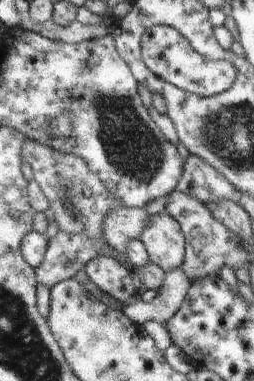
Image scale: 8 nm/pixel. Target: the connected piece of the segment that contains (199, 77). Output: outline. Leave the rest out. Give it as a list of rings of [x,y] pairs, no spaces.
[[[155,25],[144,30],[139,40],[139,56],[149,72],[182,91],[189,91],[200,97],[210,97],[228,90],[236,78],[235,67],[230,62],[205,58],[174,28],[166,25]]]

